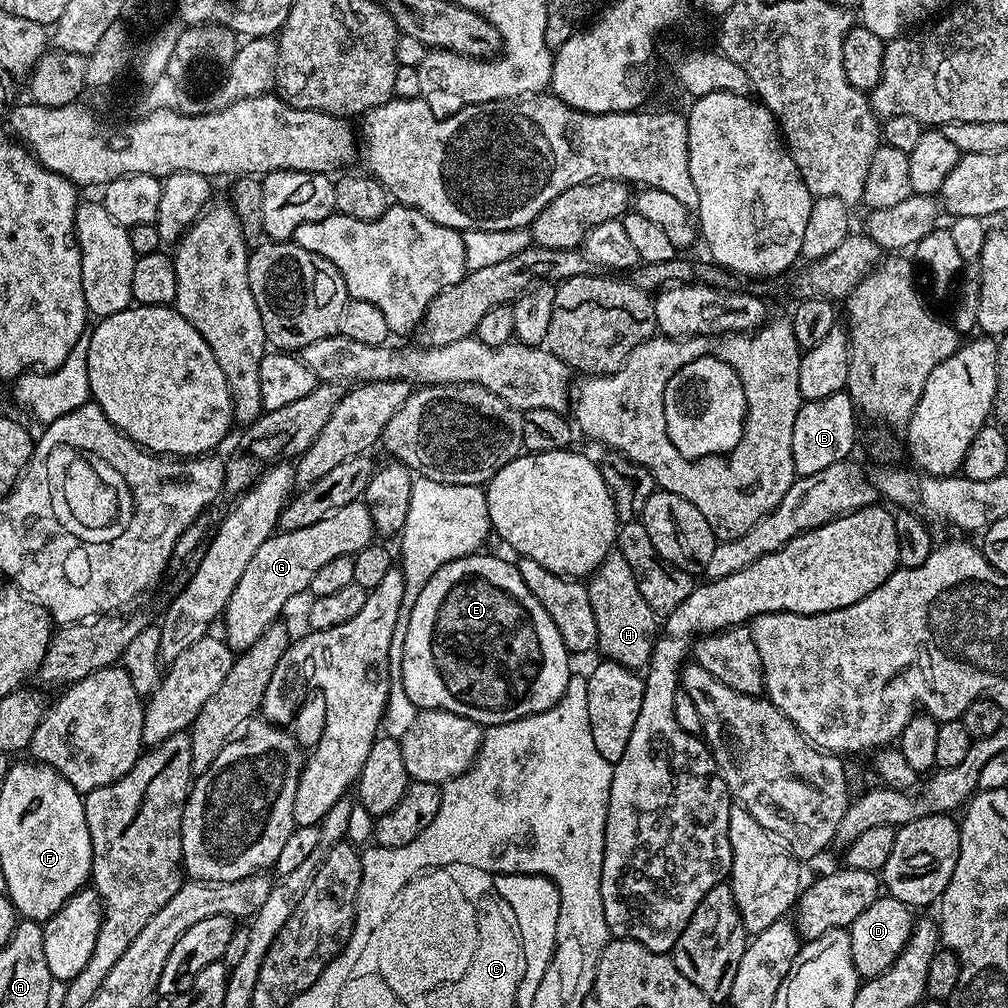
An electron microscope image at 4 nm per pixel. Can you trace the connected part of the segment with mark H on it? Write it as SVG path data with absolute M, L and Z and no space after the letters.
M619 550L609 552L595 572L587 577L586 587L590 594L590 610L594 610L594 622L598 626L596 648L601 652L599 655L633 670L647 669L656 645L658 617L650 610L650 606L646 606L646 598L642 598L641 592L638 591L638 582L634 582L634 574Z

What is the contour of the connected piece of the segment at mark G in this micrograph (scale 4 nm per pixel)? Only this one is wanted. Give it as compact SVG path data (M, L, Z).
M362 502L342 506L324 520L314 522L314 526L273 533L250 558L245 573L230 594L230 602L226 602L222 617L224 643L236 654L254 646L269 626L281 619L280 611L296 595L307 591L310 579L314 578L319 567L332 558L355 555L355 552L373 543L375 534L370 510Z

